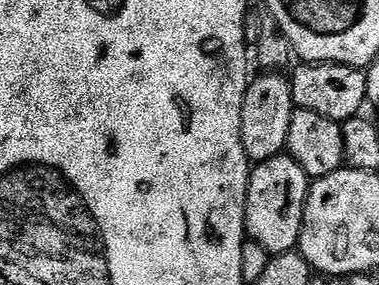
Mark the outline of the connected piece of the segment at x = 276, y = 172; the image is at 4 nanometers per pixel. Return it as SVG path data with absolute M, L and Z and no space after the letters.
M286 152L264 162L254 163L245 200L246 237L261 244L261 248L273 256L292 253L299 245L311 183L312 179L307 177L305 168L301 168L301 164L297 164L297 160L293 160Z

